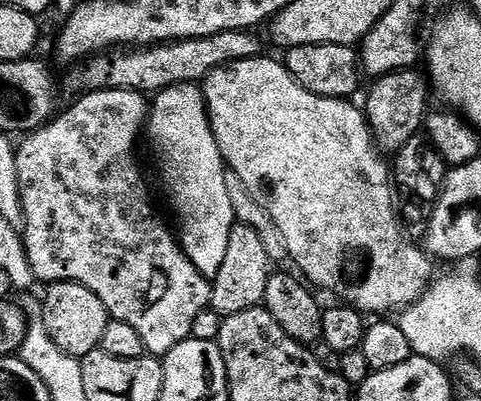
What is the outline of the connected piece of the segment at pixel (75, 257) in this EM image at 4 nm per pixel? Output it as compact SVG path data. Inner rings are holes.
M105 89L95 93L85 92L77 100L78 102L71 109L63 108L53 121L43 125L41 129L36 129L33 133L23 136L21 138L22 146L20 143L16 149L16 171L19 172L20 199L23 203L24 219L26 220L26 226L20 232L26 248L25 264L42 280L42 283L75 281L88 287L88 291L95 293L99 297L100 303L104 303L104 307L110 312L113 320L128 323L128 327L133 327L136 335L140 335L140 339L144 339L147 354L159 359L165 358L166 353L172 351L172 347L187 340L195 332L194 324L197 323L198 316L210 309L211 282L202 277L200 271L196 271L196 267L192 267L188 255L182 250L175 230L171 226L170 229L166 226L165 219L154 210L154 205L150 202L150 189L146 186L145 179L142 178L142 169L138 166L137 155L134 154L138 149L138 136L140 138L143 136L148 120L147 98L143 94L127 89Z

